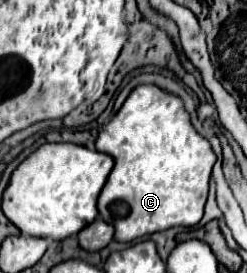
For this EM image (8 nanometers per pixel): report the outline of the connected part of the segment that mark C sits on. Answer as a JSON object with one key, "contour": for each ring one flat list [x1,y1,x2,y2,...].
{"contour":[[155,85,135,87,117,115,101,129,95,141,95,149,111,155,115,161,113,171,109,173,109,179,97,201,99,217,115,227,115,241,127,243,137,237,165,231,169,227,191,227,201,221,215,153,209,141,193,129,183,101,177,95,165,93]]}

